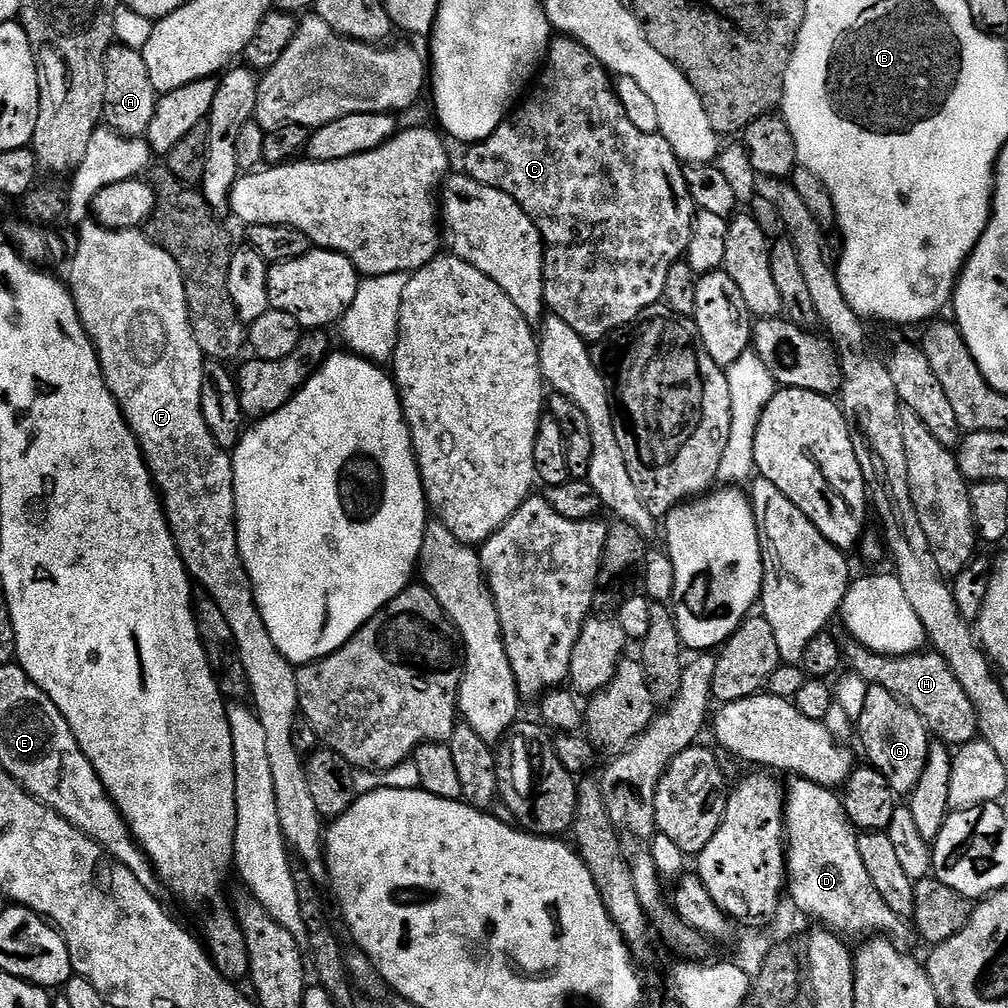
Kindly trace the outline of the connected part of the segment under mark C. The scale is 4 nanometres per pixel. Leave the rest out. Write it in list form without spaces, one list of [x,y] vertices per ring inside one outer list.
[[[557,35],[548,45],[548,55],[542,68],[543,71],[539,73],[531,89],[532,97],[530,97],[530,92],[527,99],[515,109],[514,115],[502,121],[498,130],[490,134],[490,138],[471,145],[465,151],[468,153],[464,156],[463,171],[486,186],[494,186],[510,194],[510,198],[514,198],[514,202],[518,202],[518,206],[526,210],[526,214],[532,219],[534,226],[538,226],[540,236],[544,239],[544,286],[547,292],[547,311],[551,315],[562,318],[562,322],[566,322],[566,326],[570,326],[574,334],[578,334],[586,342],[593,342],[592,340],[600,340],[603,336],[618,331],[619,328],[627,329],[642,310],[661,303],[666,274],[688,251],[692,218],[698,209],[696,203],[690,198],[690,192],[686,186],[685,165],[674,154],[670,142],[666,142],[666,138],[659,134],[654,136],[642,134],[642,130],[638,130],[638,126],[634,126],[634,122],[626,118],[624,107],[620,105],[620,100],[616,96],[610,73],[607,68],[602,67],[598,58],[594,58],[594,54],[590,54],[577,40]]]

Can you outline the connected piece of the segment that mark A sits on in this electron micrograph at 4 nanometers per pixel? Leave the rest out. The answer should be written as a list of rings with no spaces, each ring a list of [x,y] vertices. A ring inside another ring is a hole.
[[[121,44],[108,48],[103,62],[103,123],[126,139],[139,139],[148,131],[157,99],[158,93],[150,82],[143,53]]]

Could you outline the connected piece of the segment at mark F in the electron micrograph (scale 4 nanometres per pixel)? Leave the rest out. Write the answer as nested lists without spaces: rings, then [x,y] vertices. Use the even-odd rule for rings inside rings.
[[[87,222],[79,225],[78,232],[80,232],[80,241],[76,244],[76,253],[72,256],[72,269],[68,272],[69,281],[67,280],[67,283],[70,285],[72,297],[74,298],[74,306],[78,310],[82,326],[88,331],[88,337],[91,338],[93,346],[96,347],[96,354],[100,359],[106,386],[110,390],[110,394],[114,394],[114,398],[124,415],[124,421],[128,423],[133,435],[136,436],[137,443],[140,444],[144,461],[148,464],[148,470],[152,475],[152,483],[155,484],[156,490],[160,494],[160,499],[164,506],[164,516],[168,519],[168,525],[172,531],[176,549],[180,551],[184,568],[188,571],[189,577],[198,585],[199,591],[201,588],[204,591],[201,593],[207,599],[212,600],[214,606],[218,606],[218,610],[222,610],[222,615],[226,618],[226,626],[230,626],[233,645],[238,658],[242,658],[242,670],[246,670],[251,707],[256,713],[258,722],[262,722],[262,730],[266,732],[266,754],[270,754],[270,775],[274,778],[274,802],[278,810],[278,822],[281,826],[281,832],[284,835],[284,843],[294,853],[295,859],[297,861],[300,859],[299,863],[307,868],[313,878],[323,877],[326,869],[324,867],[324,845],[322,843],[322,817],[320,817],[318,810],[314,806],[314,798],[310,798],[309,787],[306,786],[304,774],[305,761],[291,742],[291,732],[297,722],[298,709],[300,707],[300,703],[298,702],[298,686],[296,685],[296,668],[278,651],[274,646],[274,642],[271,641],[270,632],[266,630],[266,624],[262,622],[262,618],[256,609],[256,600],[252,597],[252,585],[248,583],[248,575],[244,569],[244,563],[240,560],[240,551],[236,545],[236,529],[234,527],[236,499],[234,498],[232,457],[225,449],[220,448],[214,442],[214,438],[206,426],[206,418],[202,418],[202,374],[204,373],[206,357],[202,354],[198,342],[194,342],[192,320],[188,316],[188,307],[186,306],[186,290],[182,282],[182,270],[178,270],[178,264],[174,262],[174,258],[170,258],[170,254],[166,254],[158,245],[152,243],[143,231],[137,229],[118,229],[116,232],[111,232],[109,228],[103,228],[101,224]]]

